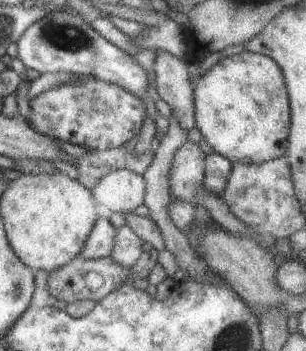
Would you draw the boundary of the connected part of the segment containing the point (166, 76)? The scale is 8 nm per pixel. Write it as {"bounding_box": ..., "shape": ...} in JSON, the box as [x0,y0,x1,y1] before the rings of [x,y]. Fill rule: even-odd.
{"bounding_box":[153,49,196,131],"shape":[[[156,49],[153,65],[154,84],[160,95],[171,108],[178,124],[189,131],[196,128],[194,116],[194,87],[189,80],[188,64],[177,56],[162,49]]]}

